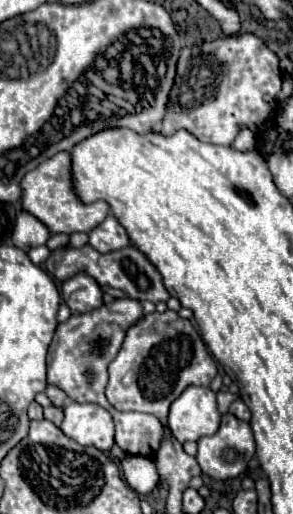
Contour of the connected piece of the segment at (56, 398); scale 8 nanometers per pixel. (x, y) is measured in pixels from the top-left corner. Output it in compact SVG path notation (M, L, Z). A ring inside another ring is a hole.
M47 385L47 397L51 399L51 403L55 405L55 407L63 407L63 403L67 401L67 395L65 395L65 391L63 389L59 389L59 387L55 387L55 385Z

